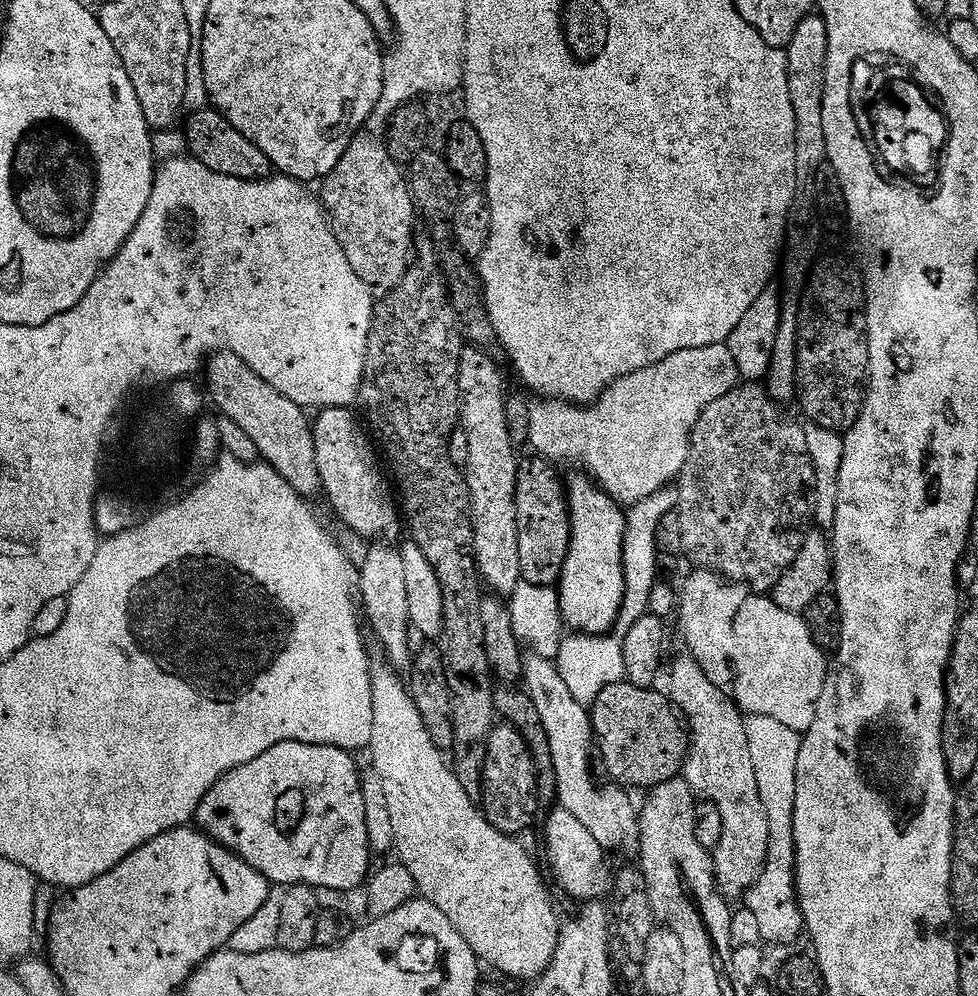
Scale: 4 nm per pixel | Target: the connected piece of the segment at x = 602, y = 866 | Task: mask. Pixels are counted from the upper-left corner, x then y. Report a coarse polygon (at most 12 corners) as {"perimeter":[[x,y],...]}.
{"perimeter":[[559,806],[544,836],[556,880],[579,902],[612,888],[609,853]]}

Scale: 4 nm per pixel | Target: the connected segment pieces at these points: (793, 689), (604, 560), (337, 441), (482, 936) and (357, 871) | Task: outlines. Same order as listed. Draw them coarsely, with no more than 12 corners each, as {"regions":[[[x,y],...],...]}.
{"regions":[[[742,602],[734,699],[801,734],[830,660],[803,615]],[[570,480],[560,613],[581,636],[621,619],[625,509]],[[352,408],[315,417],[321,483],[358,535],[402,528],[394,484]],[[376,664],[387,819],[419,895],[532,980],[562,920],[532,856]],[[282,742],[198,824],[273,885],[369,879],[347,748]]]}

